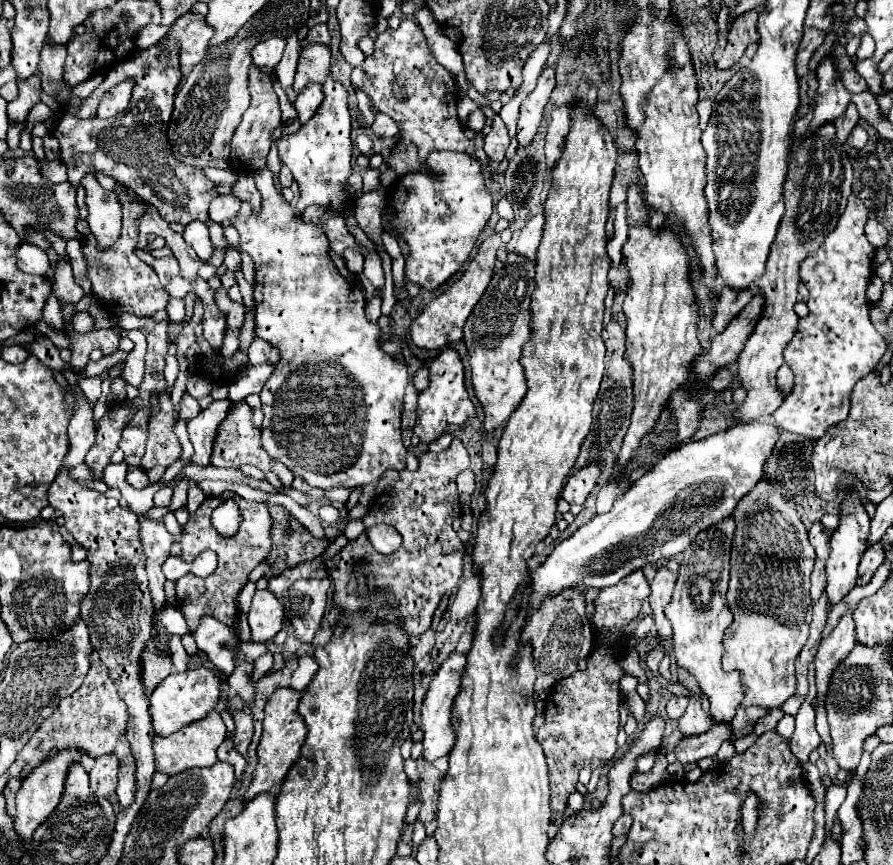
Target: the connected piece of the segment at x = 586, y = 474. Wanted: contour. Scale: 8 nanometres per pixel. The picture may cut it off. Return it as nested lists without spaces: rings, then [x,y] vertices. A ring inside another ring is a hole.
[[[589,463],[589,465],[585,465],[583,469],[575,471],[575,473],[567,479],[567,483],[565,483],[563,491],[561,491],[561,497],[563,497],[567,503],[583,505],[585,499],[587,499],[587,495],[593,491],[599,473],[601,473],[601,465],[599,465],[599,463]]]

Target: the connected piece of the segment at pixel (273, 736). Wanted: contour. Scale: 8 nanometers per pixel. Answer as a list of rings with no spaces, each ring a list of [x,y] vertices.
[[[289,687],[277,689],[265,707],[265,719],[263,719],[263,735],[257,747],[257,767],[253,771],[253,779],[249,789],[245,791],[243,799],[249,801],[253,797],[257,797],[259,793],[273,793],[279,785],[283,783],[287,771],[291,769],[291,765],[299,759],[301,755],[301,745],[305,743],[305,735],[307,735],[307,727],[303,723],[303,719],[297,713],[297,703],[301,699],[299,691],[293,691]]]

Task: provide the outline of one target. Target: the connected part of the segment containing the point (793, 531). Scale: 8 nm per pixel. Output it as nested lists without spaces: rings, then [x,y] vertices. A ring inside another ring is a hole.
[[[765,491],[761,493],[749,493],[747,497],[747,505],[737,505],[735,507],[735,521],[737,521],[737,531],[735,531],[735,539],[733,539],[733,555],[735,559],[731,559],[731,581],[729,581],[729,591],[727,591],[727,605],[733,613],[733,623],[731,627],[725,631],[723,635],[723,669],[729,673],[729,671],[739,671],[741,675],[741,683],[743,683],[743,689],[745,689],[745,699],[743,699],[743,705],[741,707],[751,707],[751,705],[757,705],[757,707],[765,707],[765,709],[773,709],[773,707],[781,707],[789,697],[793,697],[797,693],[797,679],[795,679],[795,659],[799,657],[799,651],[801,647],[807,643],[807,635],[809,635],[809,623],[811,623],[811,607],[813,607],[813,601],[809,597],[809,575],[813,571],[813,563],[815,563],[815,549],[813,545],[809,543],[807,539],[807,529],[805,525],[801,523],[801,519],[797,517],[797,511],[795,511],[795,505],[791,501],[787,501],[781,493],[771,493],[771,497],[767,499],[765,497]]]

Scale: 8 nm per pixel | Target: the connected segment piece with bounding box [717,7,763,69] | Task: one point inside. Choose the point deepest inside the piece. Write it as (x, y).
(743, 32)

